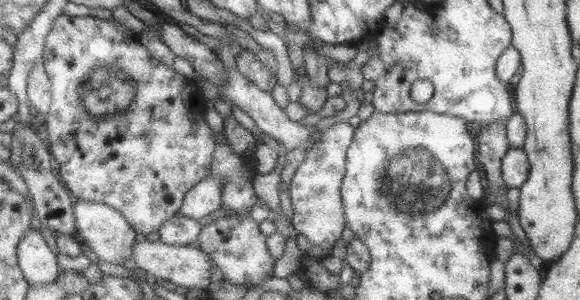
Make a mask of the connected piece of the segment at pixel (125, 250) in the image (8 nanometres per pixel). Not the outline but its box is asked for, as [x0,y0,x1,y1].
[75,200,137,265]

